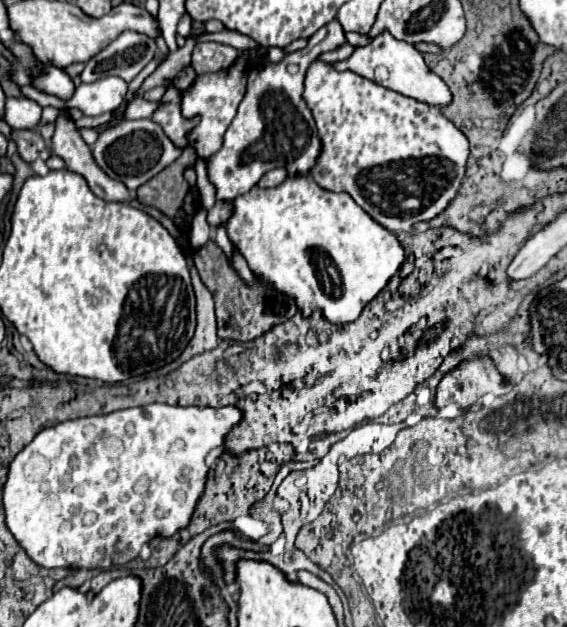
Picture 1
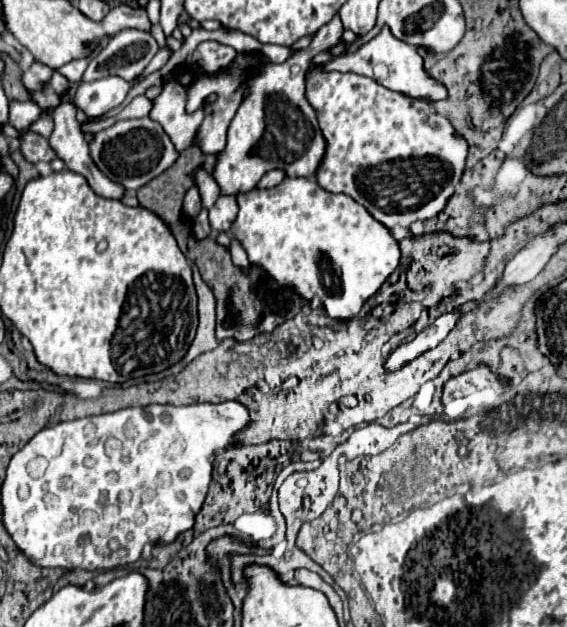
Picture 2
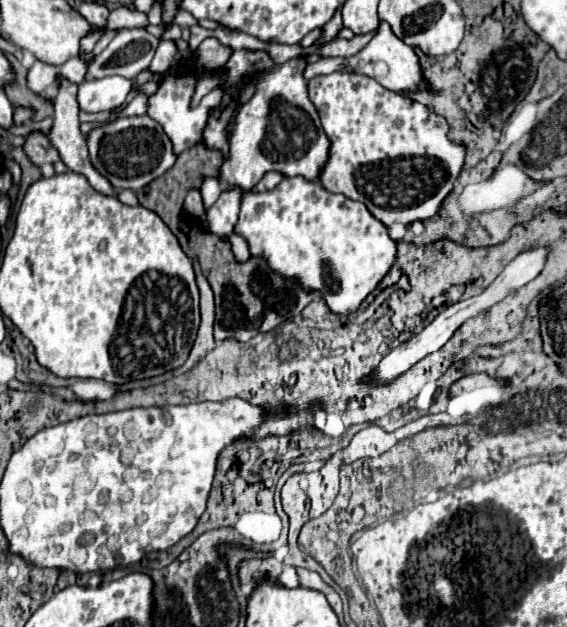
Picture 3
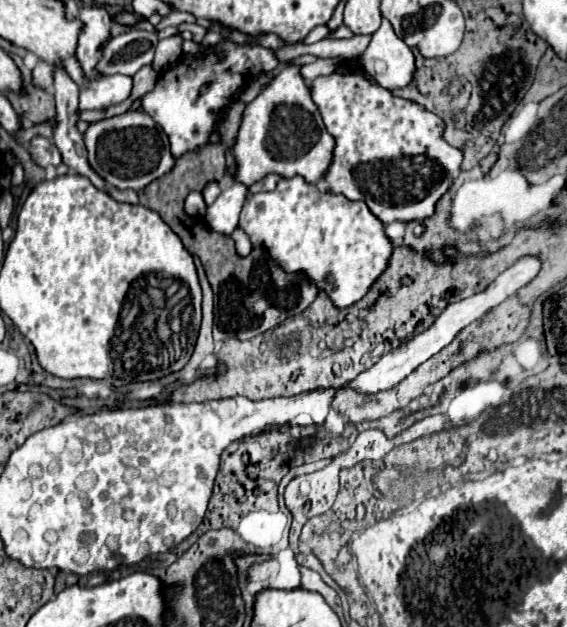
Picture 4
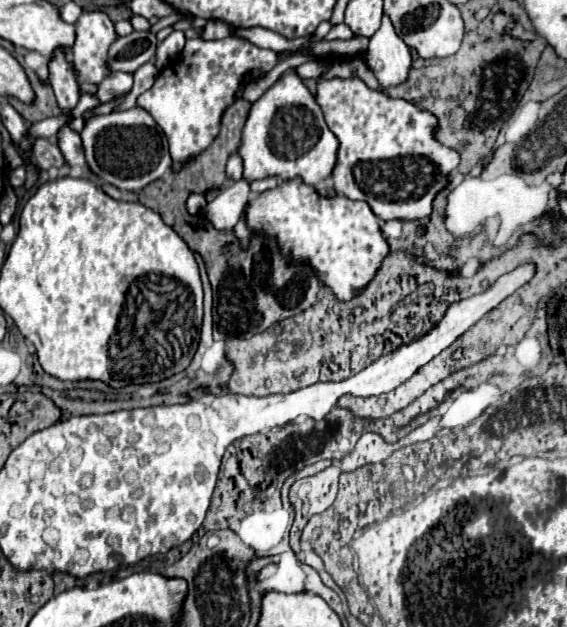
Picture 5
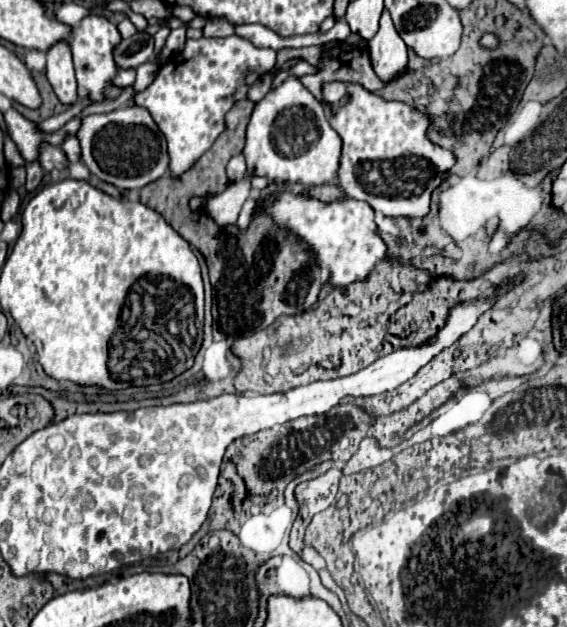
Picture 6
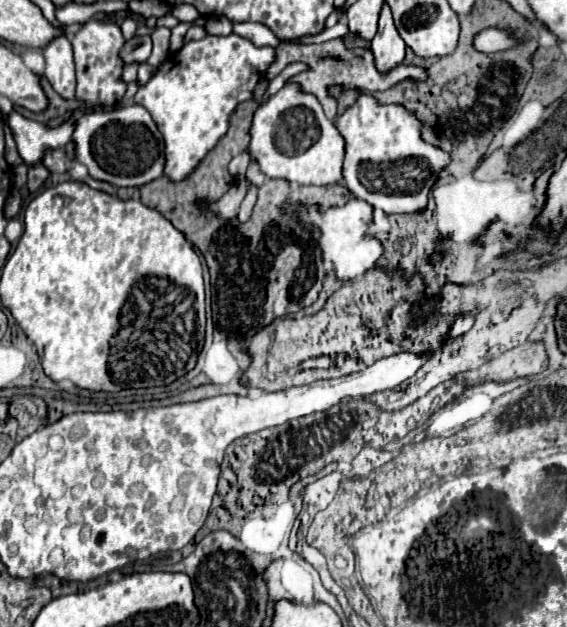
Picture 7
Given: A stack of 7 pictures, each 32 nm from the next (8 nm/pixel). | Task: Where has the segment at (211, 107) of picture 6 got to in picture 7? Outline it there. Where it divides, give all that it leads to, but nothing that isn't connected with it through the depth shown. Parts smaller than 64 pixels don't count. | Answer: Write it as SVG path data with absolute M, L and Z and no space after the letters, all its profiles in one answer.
M238 34L204 36L202 40L190 40L188 44L184 44L182 50L178 50L176 54L170 54L158 66L152 80L146 86L138 88L134 102L142 104L152 114L156 126L164 136L164 142L166 142L164 174L170 180L184 180L184 176L188 176L188 172L192 172L192 168L196 168L196 164L218 144L220 136L224 136L224 132L228 130L228 120L236 104L252 98L254 86L258 84L258 80L262 80L262 76L266 74L274 58L276 58L274 48L268 48L268 46L258 48L248 38L242 38Z

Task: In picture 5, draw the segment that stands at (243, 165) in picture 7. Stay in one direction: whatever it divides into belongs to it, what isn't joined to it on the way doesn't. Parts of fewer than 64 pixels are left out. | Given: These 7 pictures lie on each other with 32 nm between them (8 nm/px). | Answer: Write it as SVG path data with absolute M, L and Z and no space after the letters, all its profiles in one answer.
M231 155L226 164L227 177L237 181L242 178L242 159L238 155Z

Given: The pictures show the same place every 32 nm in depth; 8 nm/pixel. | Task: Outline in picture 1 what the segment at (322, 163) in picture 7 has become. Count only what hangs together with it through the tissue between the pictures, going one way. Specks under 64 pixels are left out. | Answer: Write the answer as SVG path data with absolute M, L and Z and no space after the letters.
M332 20L308 38L308 46L300 52L286 54L280 62L266 62L254 68L248 76L246 94L238 106L236 118L224 134L222 148L206 158L206 172L210 184L216 188L216 200L230 202L248 192L272 168L286 168L288 174L308 174L320 152L320 138L316 136L316 122L304 104L304 76L312 60L320 54L340 48L346 42L338 20Z

